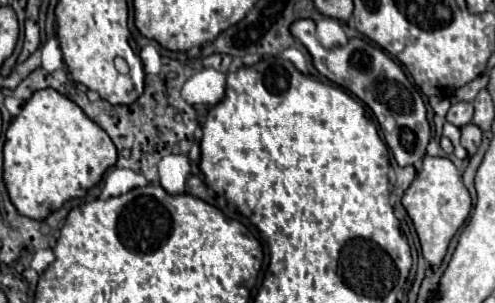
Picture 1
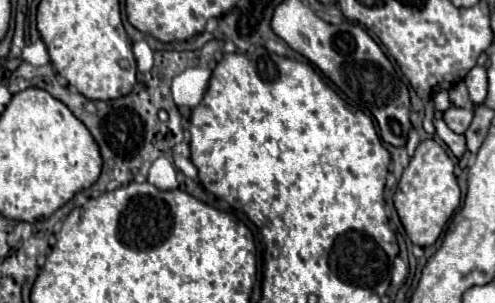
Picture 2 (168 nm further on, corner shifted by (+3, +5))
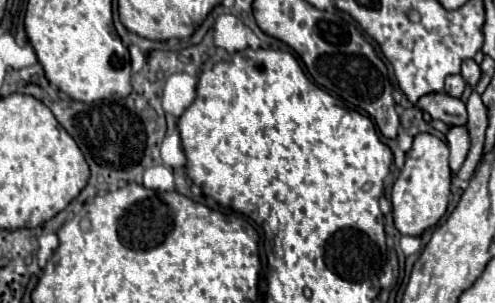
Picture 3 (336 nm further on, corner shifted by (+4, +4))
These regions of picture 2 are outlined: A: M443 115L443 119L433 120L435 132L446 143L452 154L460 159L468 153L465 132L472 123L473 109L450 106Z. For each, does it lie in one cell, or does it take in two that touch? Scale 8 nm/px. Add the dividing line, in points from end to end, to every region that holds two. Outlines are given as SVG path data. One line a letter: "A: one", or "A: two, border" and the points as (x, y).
A: two, border (443, 119), (452, 130), (464, 135)

